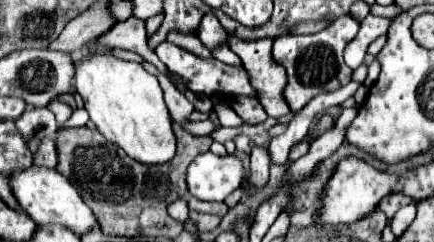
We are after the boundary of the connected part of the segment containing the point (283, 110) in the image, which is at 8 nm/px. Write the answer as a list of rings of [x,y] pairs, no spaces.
[[[230,35],[228,45],[242,59],[242,65],[248,71],[256,97],[266,109],[266,113],[274,119],[288,115],[290,107],[284,99],[288,77],[286,69],[272,57],[272,39],[242,41]]]

